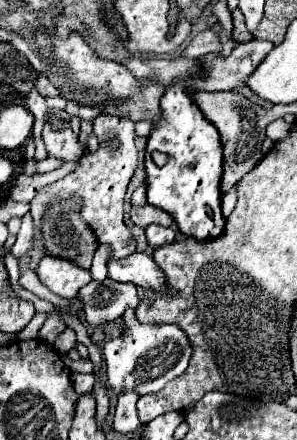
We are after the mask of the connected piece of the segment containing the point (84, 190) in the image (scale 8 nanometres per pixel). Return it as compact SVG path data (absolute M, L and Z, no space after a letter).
M102 113L94 119L94 133L102 141L100 149L96 153L88 153L74 173L56 181L54 185L40 189L36 193L36 197L30 201L30 215L34 219L34 227L36 227L38 233L32 239L30 251L24 257L16 257L18 267L20 267L20 275L26 273L26 271L34 271L38 267L38 261L46 255L46 249L40 243L42 241L42 215L52 201L66 201L66 199L72 199L72 197L80 197L82 199L80 217L92 227L92 231L96 233L96 239L100 243L112 247L110 257L120 259L120 257L126 257L134 251L134 247L130 245L132 233L126 227L124 213L122 213L126 187L128 187L136 167L138 167L138 151L136 151L136 145L134 145L134 123L128 121L128 119L120 119L120 117Z

